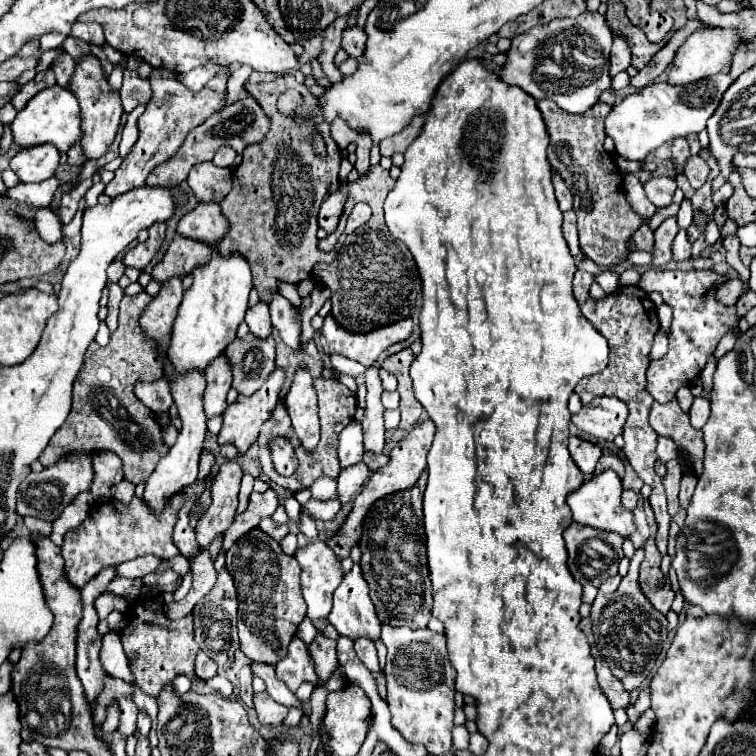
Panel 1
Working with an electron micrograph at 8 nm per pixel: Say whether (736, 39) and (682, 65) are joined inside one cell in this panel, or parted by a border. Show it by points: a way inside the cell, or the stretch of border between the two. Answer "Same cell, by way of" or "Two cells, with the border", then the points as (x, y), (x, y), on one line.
Same cell, by way of (709, 50)

